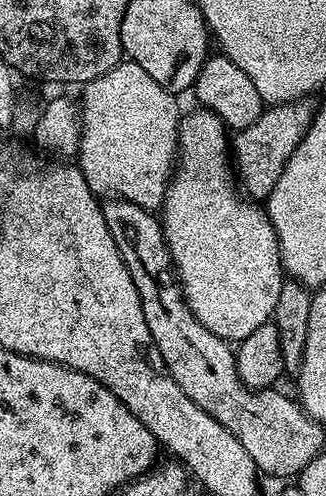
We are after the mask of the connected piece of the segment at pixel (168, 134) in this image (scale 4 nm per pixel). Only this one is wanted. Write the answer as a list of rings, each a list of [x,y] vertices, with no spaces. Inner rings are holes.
[[[130,59],[120,61],[107,71],[105,75],[98,76],[97,79],[86,82],[82,86],[81,92],[83,92],[83,97],[79,99],[79,106],[82,135],[79,137],[77,164],[82,174],[85,175],[86,182],[89,183],[90,189],[99,197],[123,197],[127,201],[137,203],[138,206],[148,211],[158,210],[163,204],[164,195],[167,193],[167,182],[170,181],[171,174],[174,172],[174,164],[178,156],[179,122],[181,120],[178,101],[180,100],[176,97],[176,94],[168,92],[168,90],[161,87],[155,79],[150,78],[150,76],[142,70],[140,64]]]

